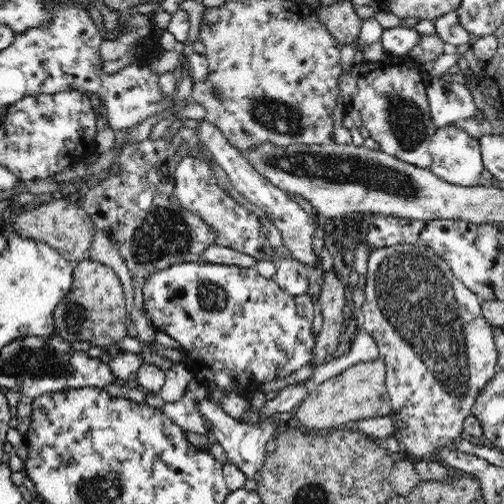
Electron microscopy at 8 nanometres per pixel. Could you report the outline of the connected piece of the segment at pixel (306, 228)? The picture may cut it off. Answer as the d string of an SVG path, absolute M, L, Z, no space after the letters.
M207 120L200 121L202 122L202 128L197 131L199 138L210 148L217 162L226 170L228 177L232 180L232 185L236 187L240 195L253 205L260 206L263 211L266 211L267 215L274 218L274 224L283 237L283 244L290 250L295 260L312 266L312 268L314 266L321 268L321 257L316 254L312 241L316 222L313 211L299 199L290 196L282 188L275 186L272 180L258 172L256 167L248 161L248 157L244 157L241 151L232 146L212 123Z

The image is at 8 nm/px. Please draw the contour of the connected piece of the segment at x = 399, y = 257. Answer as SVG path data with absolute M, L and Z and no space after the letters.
M400 242L394 246L384 248L373 248L370 251L367 262L367 277L365 287L363 288L364 302L361 304L361 313L356 314L358 323L357 331L365 330L376 341L379 348L378 358L385 366L385 385L387 393L390 395L391 409L394 412L395 437L404 444L407 453L412 459L428 459L436 458L436 449L442 445L446 447L454 447L452 438L456 436L464 436L462 429L462 420L471 414L471 406L474 402L474 395L481 389L497 373L497 348L494 340L493 328L484 319L481 310L481 301L473 293L468 290L461 280L458 280L448 266L448 262L437 254L430 246L424 244L407 244Z

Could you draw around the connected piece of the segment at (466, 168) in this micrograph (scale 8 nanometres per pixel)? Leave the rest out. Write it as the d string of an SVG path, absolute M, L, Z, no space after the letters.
M448 125L437 128L432 135L429 151L432 157L430 170L440 179L458 186L478 186L482 170L481 150L479 139L470 136L466 130L458 125Z

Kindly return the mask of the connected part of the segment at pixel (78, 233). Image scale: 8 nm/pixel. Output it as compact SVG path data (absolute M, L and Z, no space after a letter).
M68 199L42 200L42 204L34 210L30 210L16 216L16 222L11 230L16 231L23 238L32 238L48 244L54 248L63 258L78 262L89 257L89 251L94 239L95 227L79 202L74 203Z

